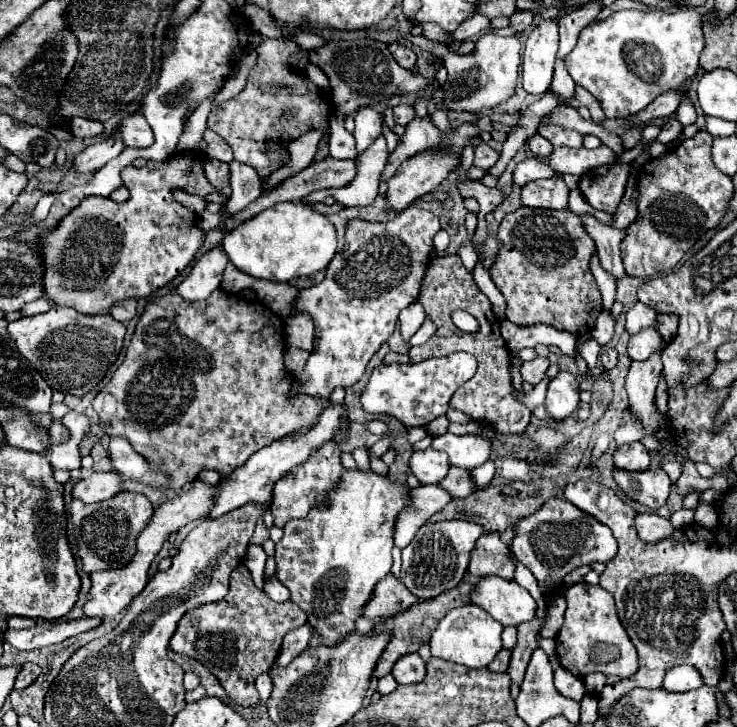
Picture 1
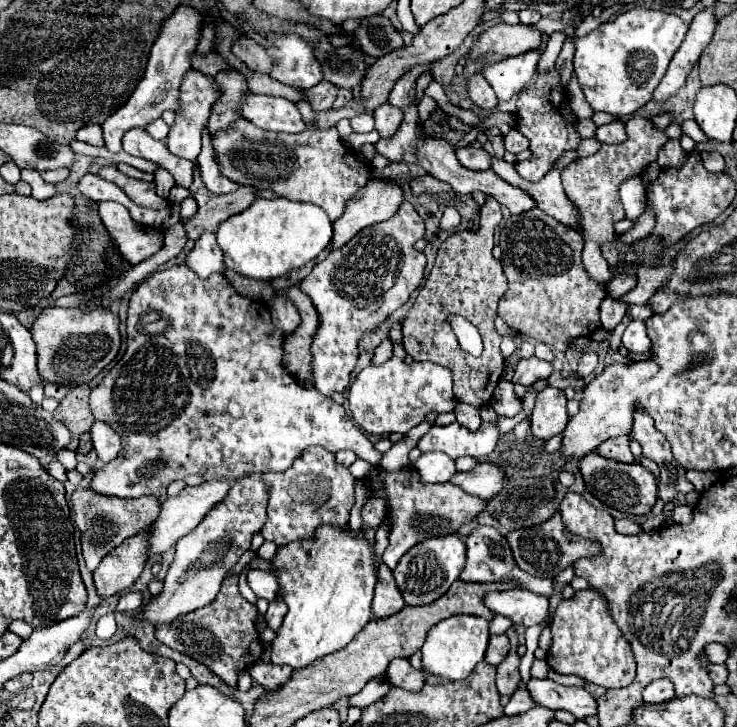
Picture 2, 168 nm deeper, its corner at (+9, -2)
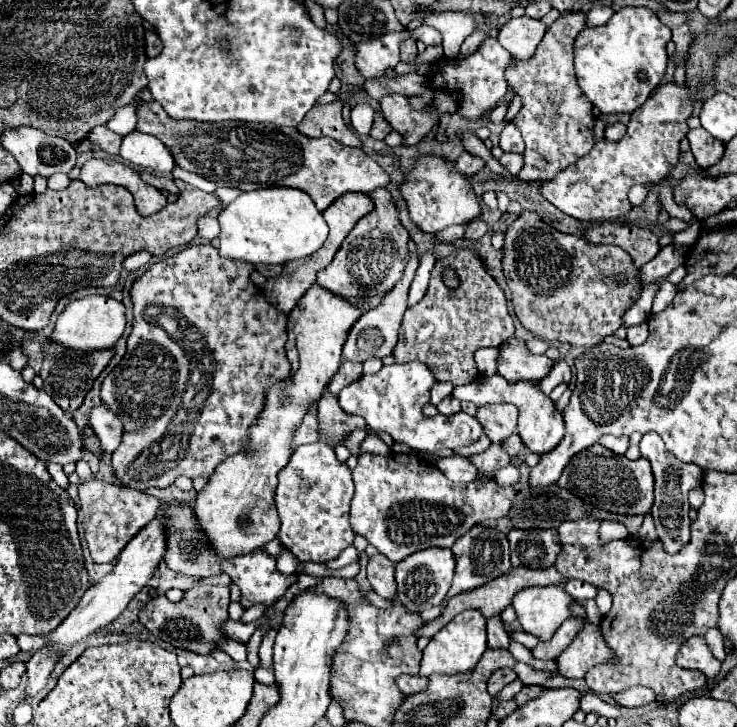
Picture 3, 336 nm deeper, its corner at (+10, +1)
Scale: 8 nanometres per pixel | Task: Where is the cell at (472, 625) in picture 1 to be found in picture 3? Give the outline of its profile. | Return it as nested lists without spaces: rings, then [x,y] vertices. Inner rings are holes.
[[[466,610],[458,614],[446,628],[442,628],[424,648],[424,656],[420,662],[420,676],[430,674],[458,674],[468,672],[478,664],[486,650],[486,618],[478,610]]]

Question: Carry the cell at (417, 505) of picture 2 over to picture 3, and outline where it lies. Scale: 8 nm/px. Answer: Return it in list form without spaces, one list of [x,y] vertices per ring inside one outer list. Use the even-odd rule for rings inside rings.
[[[360,454],[358,466],[354,468],[352,476],[356,484],[356,494],[350,508],[352,530],[362,538],[366,538],[372,546],[376,546],[378,552],[390,558],[394,564],[418,550],[426,550],[434,546],[450,548],[472,526],[488,518],[506,516],[516,500],[514,488],[498,488],[494,482],[468,484],[468,486],[452,484],[436,466],[432,466],[428,460],[424,460],[418,454],[388,454],[388,456]]]

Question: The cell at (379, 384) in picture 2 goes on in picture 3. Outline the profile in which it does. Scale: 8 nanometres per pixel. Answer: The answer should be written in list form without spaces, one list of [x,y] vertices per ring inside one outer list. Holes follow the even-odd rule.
[[[394,364],[384,366],[380,372],[372,376],[362,376],[340,392],[338,402],[344,412],[362,416],[368,428],[384,430],[394,438],[394,442],[406,444],[418,452],[436,452],[442,448],[470,446],[482,436],[480,422],[474,416],[466,416],[464,412],[458,412],[454,416],[436,414],[432,418],[422,414],[421,395],[430,396],[430,388],[436,382],[434,374],[424,364]]]

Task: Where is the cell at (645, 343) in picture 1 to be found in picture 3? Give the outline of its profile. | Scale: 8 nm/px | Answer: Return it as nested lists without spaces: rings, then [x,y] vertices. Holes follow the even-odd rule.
[[[638,324],[638,326],[630,326],[628,328],[628,336],[626,340],[630,342],[630,346],[638,346],[638,344],[644,344],[648,338],[648,324]]]

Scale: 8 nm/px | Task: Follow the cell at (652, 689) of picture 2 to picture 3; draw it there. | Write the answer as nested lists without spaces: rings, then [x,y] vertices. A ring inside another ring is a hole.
[[[636,686],[636,688],[622,690],[622,692],[614,692],[614,694],[610,694],[610,698],[612,698],[618,706],[624,706],[624,708],[638,708],[638,706],[650,704],[650,702],[654,700],[654,692],[650,692],[650,688]]]

